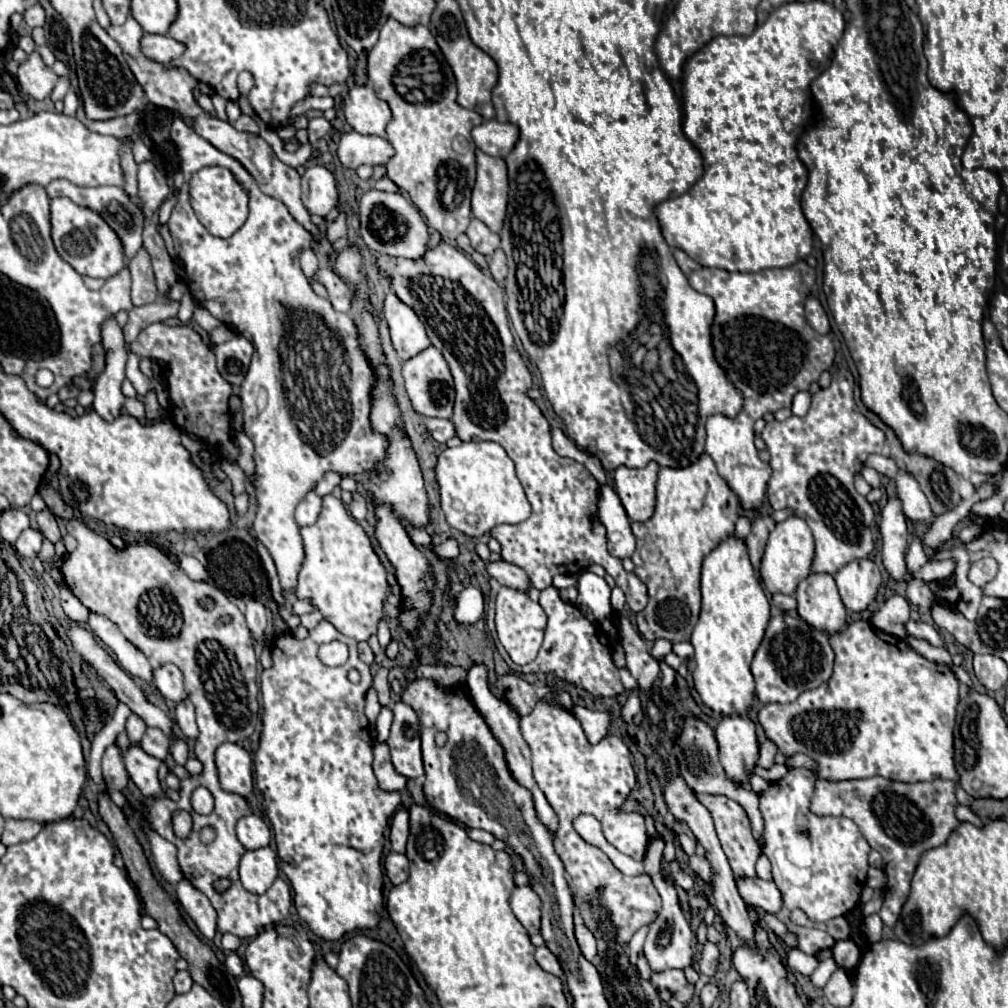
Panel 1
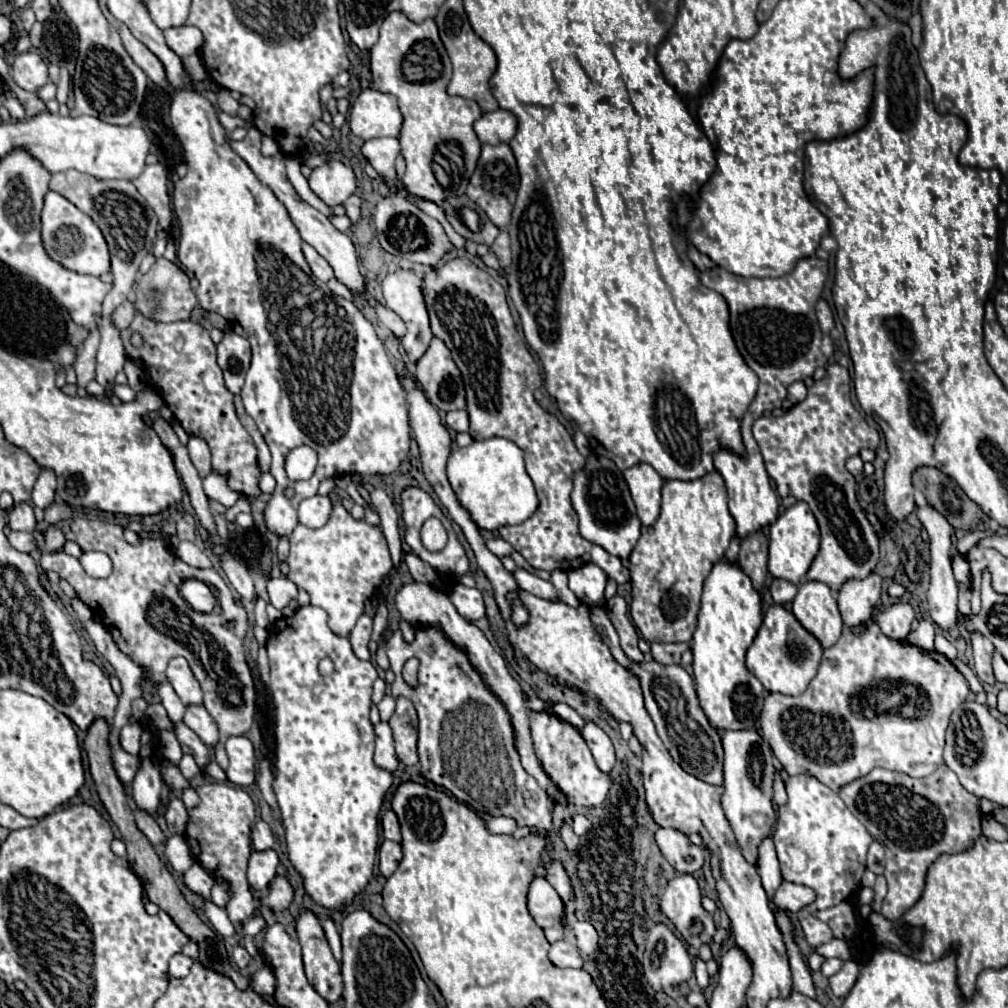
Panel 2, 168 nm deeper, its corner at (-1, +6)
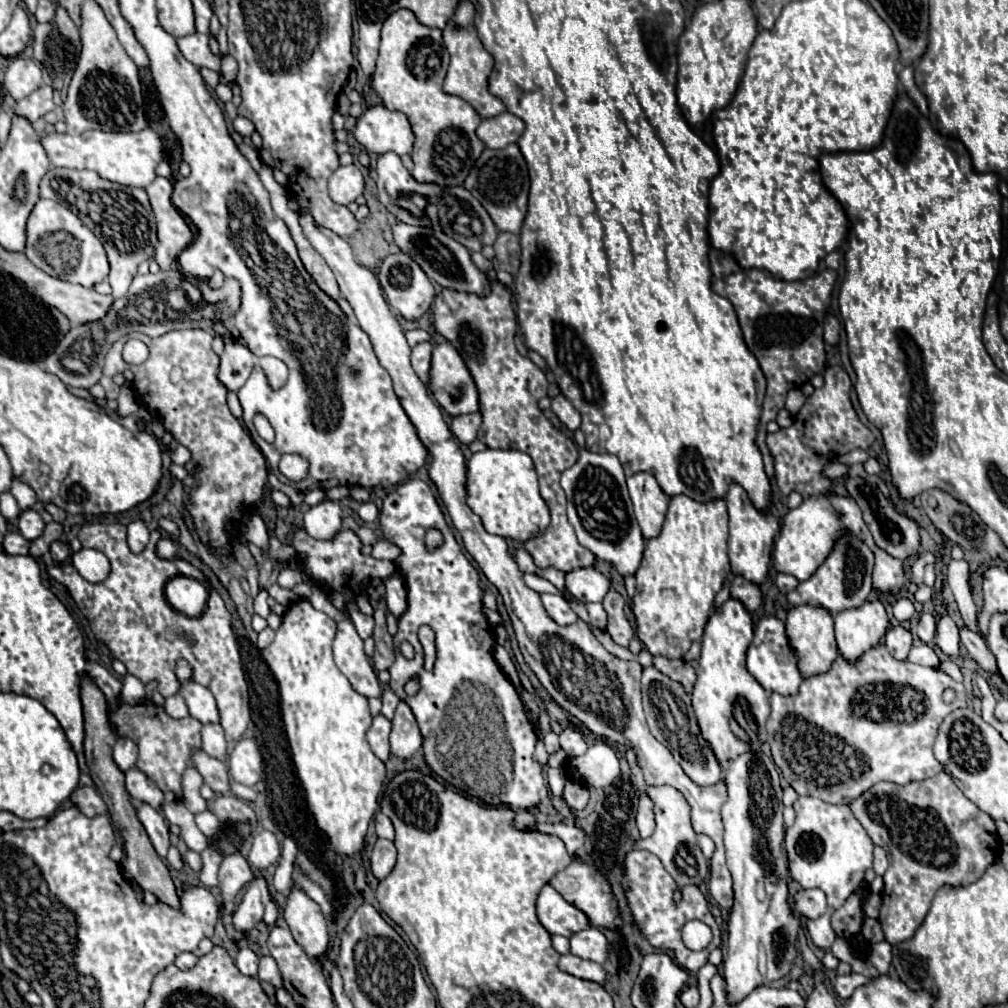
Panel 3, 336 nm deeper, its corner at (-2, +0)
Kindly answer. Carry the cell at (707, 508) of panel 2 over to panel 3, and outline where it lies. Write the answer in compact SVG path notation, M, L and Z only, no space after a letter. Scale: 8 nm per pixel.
M683 494L671 498L663 530L657 538L647 540L641 566L635 574L637 594L635 594L633 614L635 614L635 624L637 624L637 636L653 656L683 658L691 642L703 636L707 618L713 614L715 594L723 588L723 582L731 574L729 558L727 558L727 538L729 538L729 532L727 532L725 500L699 504Z

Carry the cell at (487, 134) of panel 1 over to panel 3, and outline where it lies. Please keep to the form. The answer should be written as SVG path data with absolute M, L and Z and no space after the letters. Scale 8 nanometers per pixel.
M503 112L499 116L481 120L477 128L477 136L485 142L487 148L499 150L503 146L517 142L523 130L525 130L525 122L521 118L517 118L511 112Z

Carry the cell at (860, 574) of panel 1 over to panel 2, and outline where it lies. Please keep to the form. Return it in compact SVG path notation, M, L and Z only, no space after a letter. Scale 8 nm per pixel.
M870 572L866 580L846 580L836 594L838 608L846 626L854 628L872 618L872 610L882 594L882 578Z

